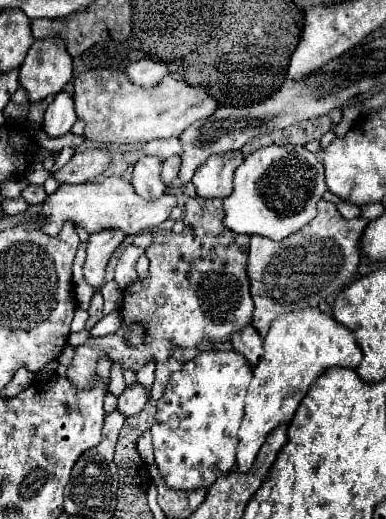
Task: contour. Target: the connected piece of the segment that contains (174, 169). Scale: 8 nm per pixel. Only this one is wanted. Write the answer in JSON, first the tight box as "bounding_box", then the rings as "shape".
{"bounding_box":[160,156,180,186],"shape":[[[172,156],[172,158],[166,158],[162,162],[162,172],[160,172],[160,178],[166,186],[170,186],[174,182],[174,178],[178,176],[178,170],[180,170],[180,156]]]}

